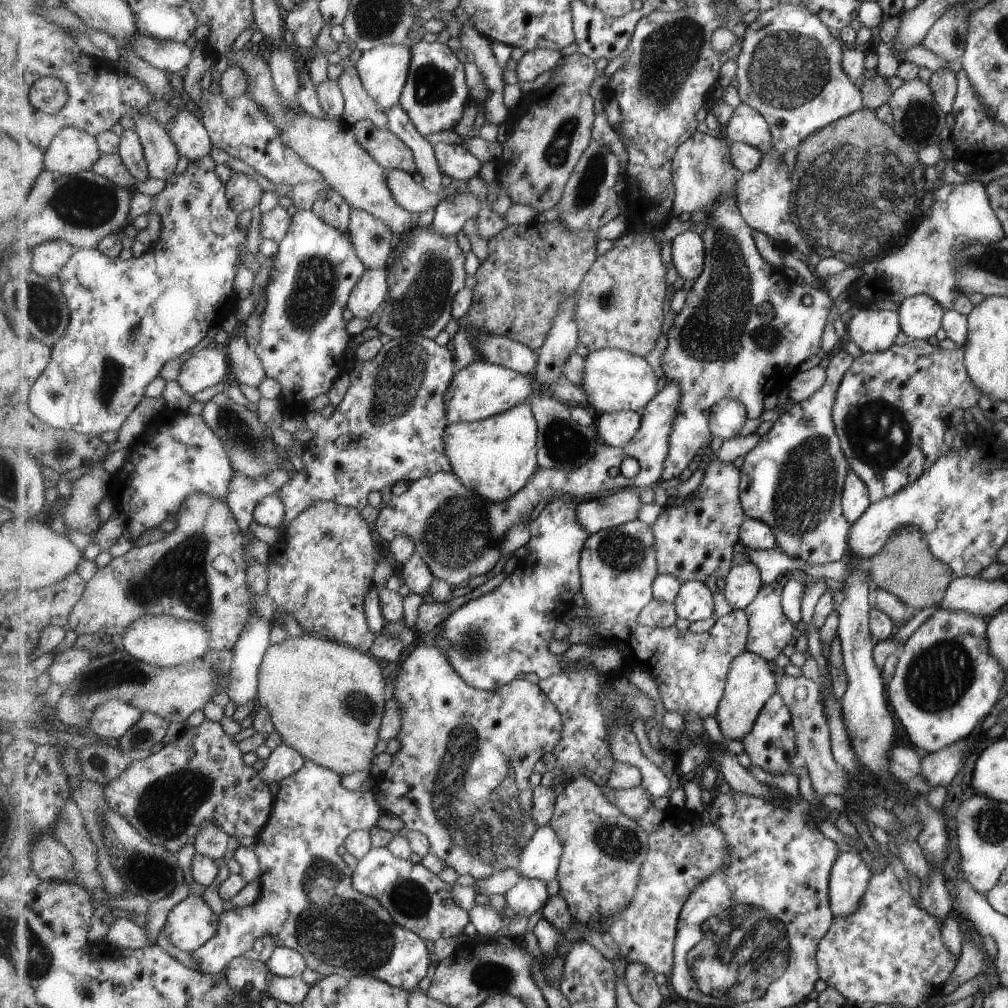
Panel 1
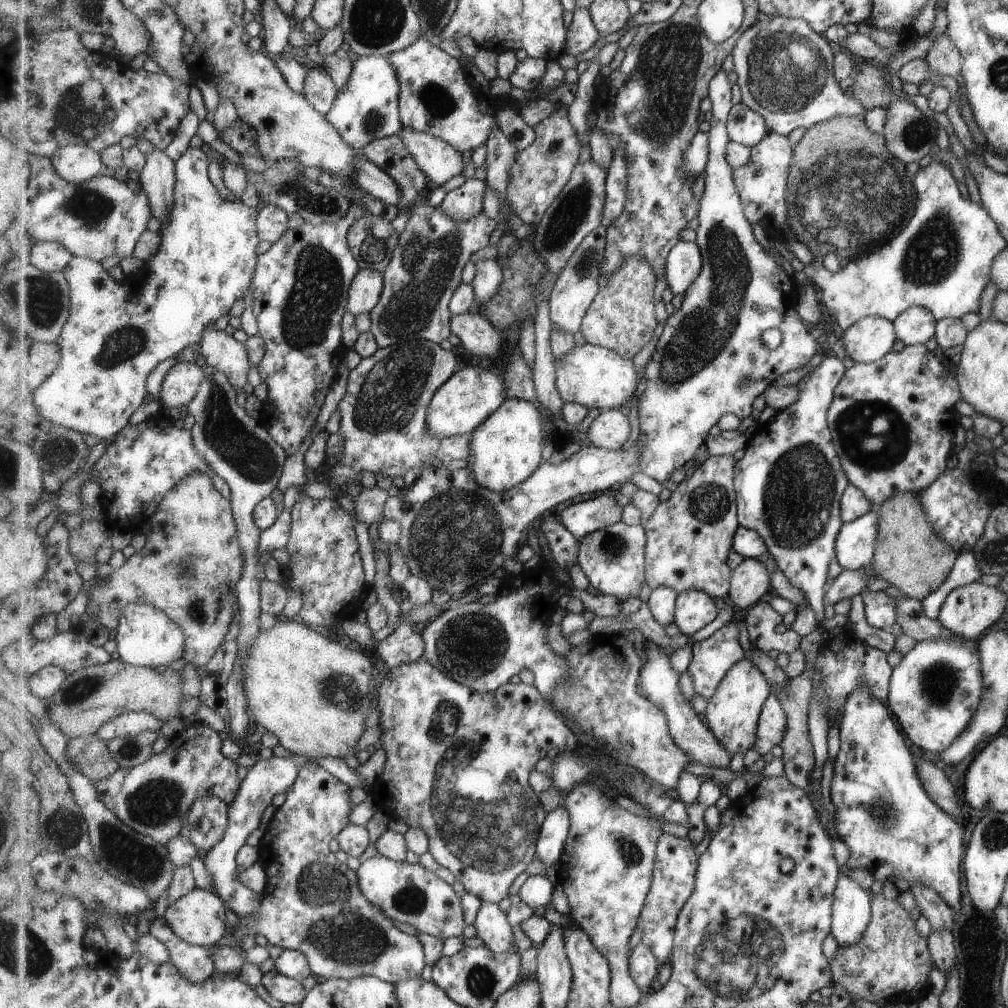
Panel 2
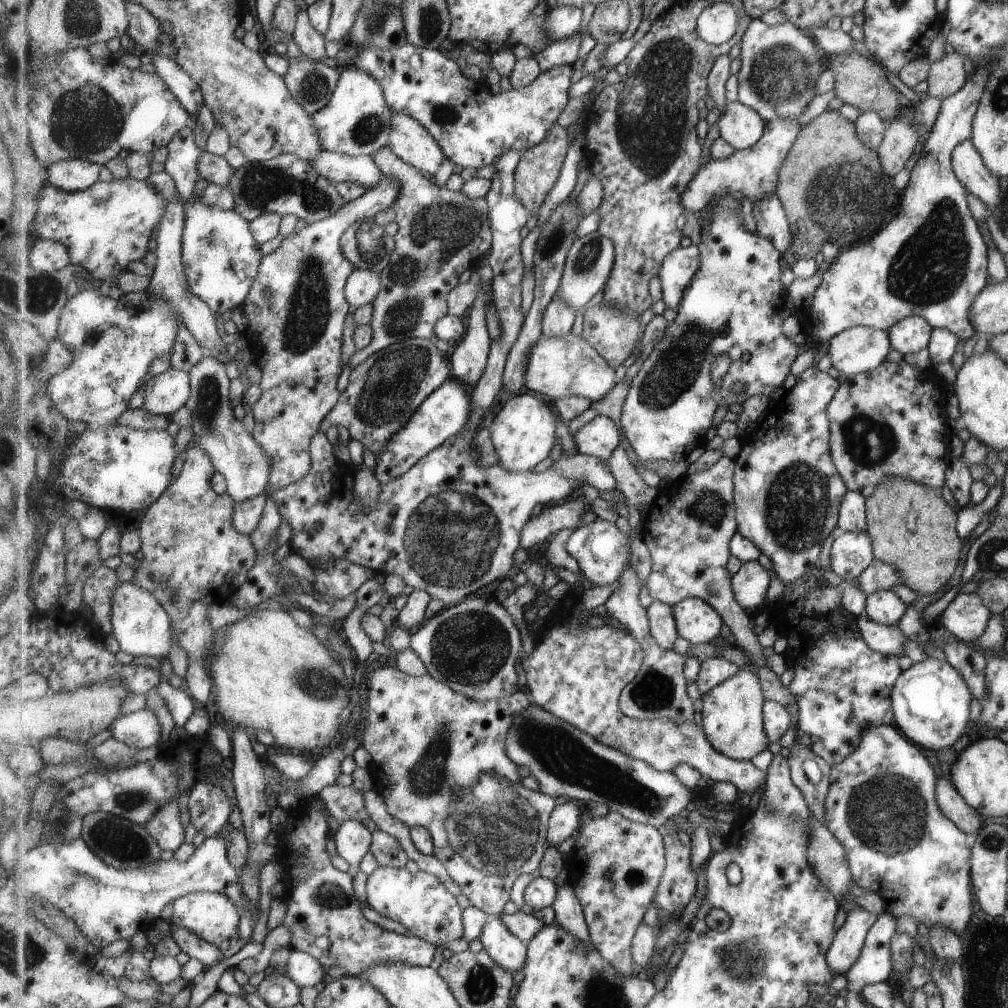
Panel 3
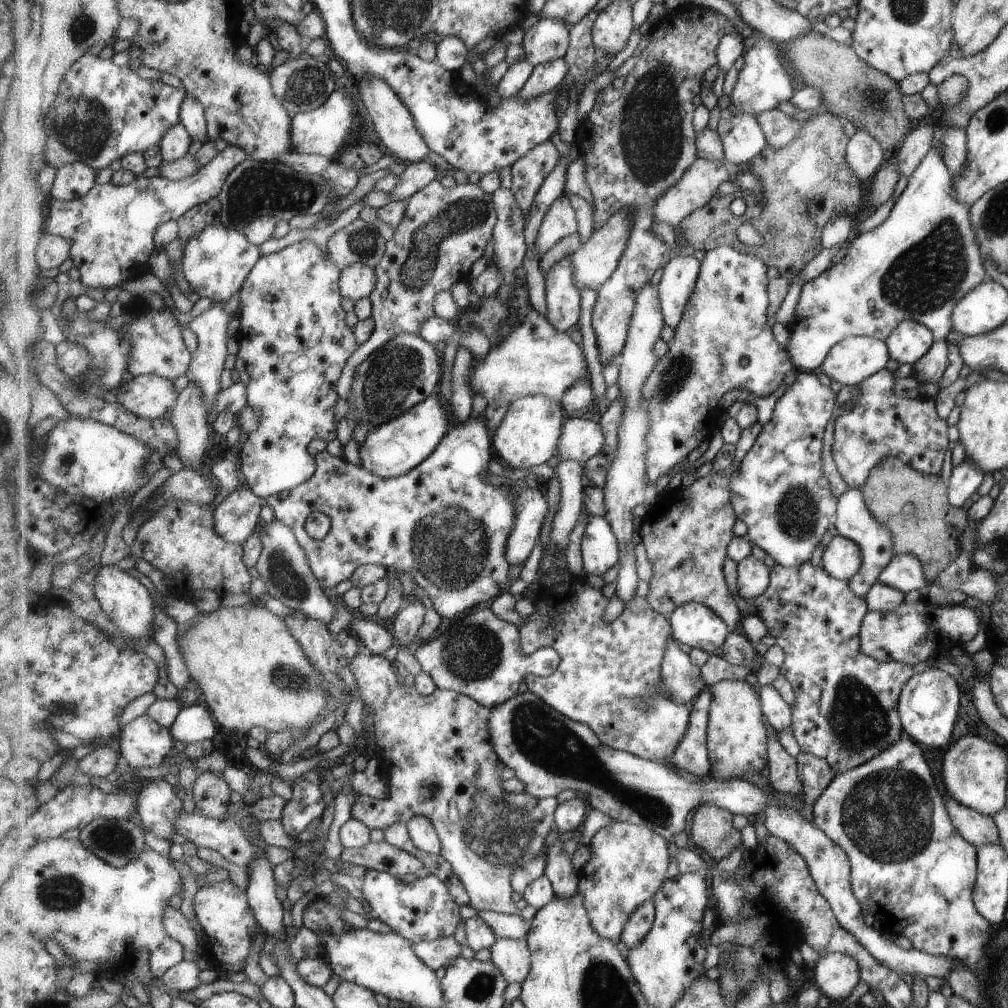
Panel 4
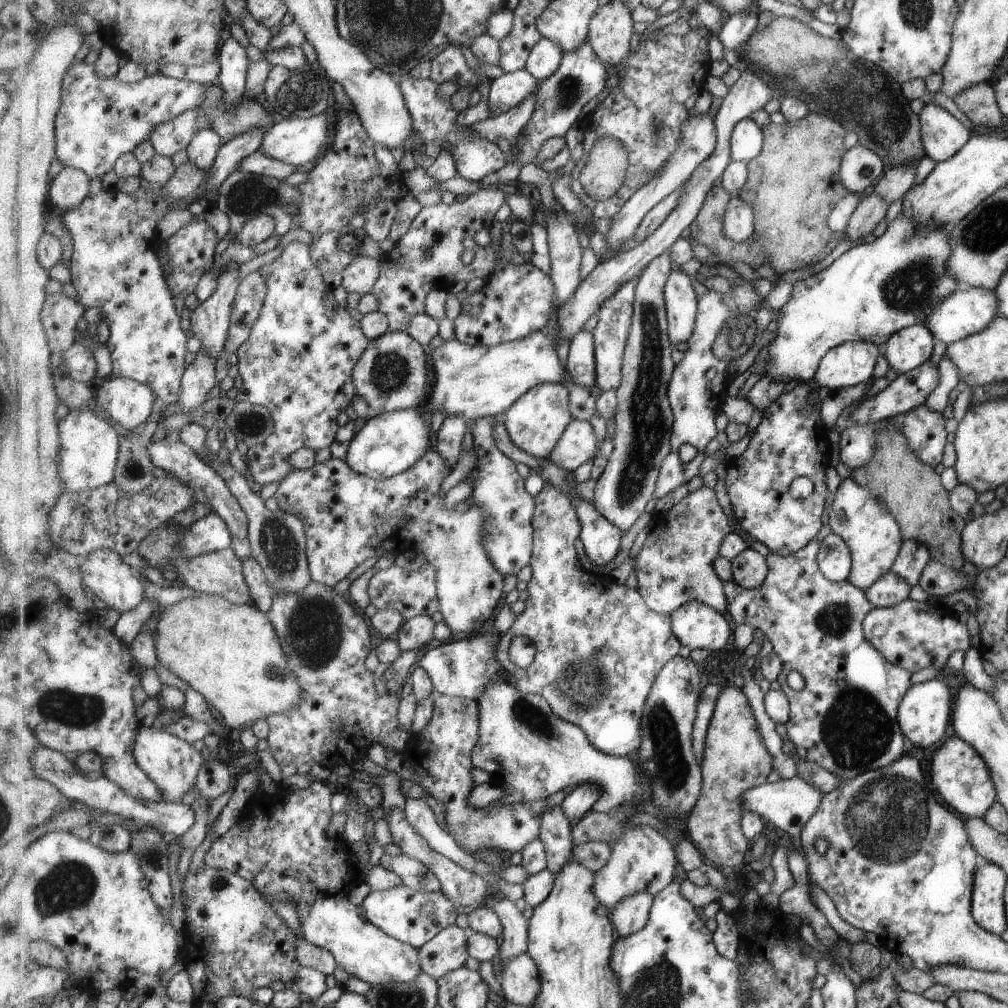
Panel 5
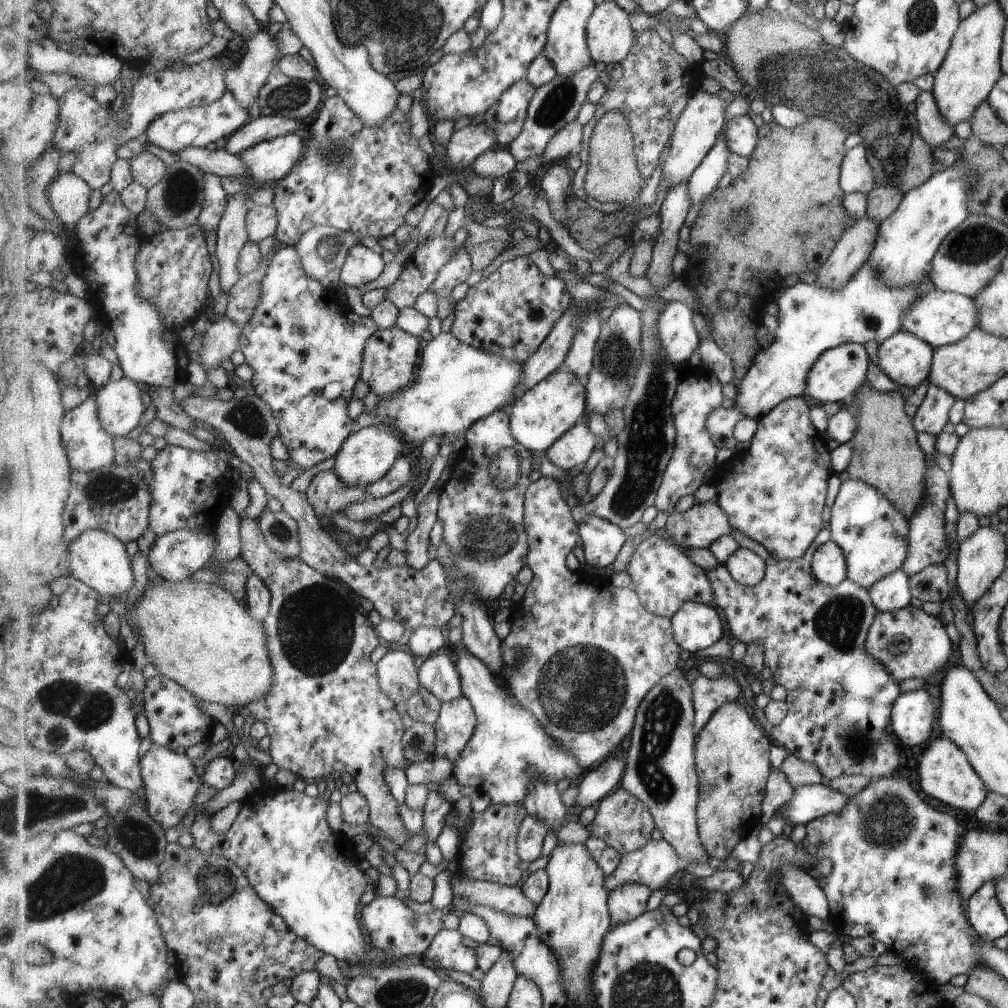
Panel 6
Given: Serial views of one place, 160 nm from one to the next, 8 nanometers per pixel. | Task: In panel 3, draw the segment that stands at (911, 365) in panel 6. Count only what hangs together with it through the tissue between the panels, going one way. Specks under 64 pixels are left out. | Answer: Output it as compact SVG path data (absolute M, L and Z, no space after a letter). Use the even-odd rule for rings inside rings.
M907 316L900 322L889 328L889 341L892 342L893 350L902 355L911 354L928 347L931 338L932 326L921 316Z

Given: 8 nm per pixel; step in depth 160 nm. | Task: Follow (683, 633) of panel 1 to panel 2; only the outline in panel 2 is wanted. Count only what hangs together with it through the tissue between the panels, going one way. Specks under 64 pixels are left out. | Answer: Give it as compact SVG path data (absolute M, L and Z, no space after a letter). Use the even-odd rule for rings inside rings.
M617 522L605 528L597 530L593 534L587 534L581 541L581 550L579 550L578 565L588 578L590 586L605 596L615 596L619 598L620 604L629 600L629 598L639 598L643 583L647 583L647 544L648 533L645 528L639 525L627 525L625 522ZM733 619L714 632L709 638L693 644L692 661L687 671L693 676L695 691L699 696L711 700L719 690L725 676L728 676L728 673L732 671L732 667L746 658L745 650L743 650L743 646L739 642L739 632L741 632L739 626L741 626L741 622L746 625L743 619Z

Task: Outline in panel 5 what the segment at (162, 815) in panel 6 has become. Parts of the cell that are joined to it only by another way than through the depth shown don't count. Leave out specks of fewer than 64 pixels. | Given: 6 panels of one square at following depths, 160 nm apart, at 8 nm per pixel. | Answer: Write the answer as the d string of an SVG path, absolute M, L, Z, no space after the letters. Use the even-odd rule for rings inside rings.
M151 726L139 730L136 744L133 744L133 756L140 768L161 786L161 792L165 792L167 802L181 801L191 788L195 788L197 776L206 762L203 754L197 752L191 744L169 734L167 730L157 730Z

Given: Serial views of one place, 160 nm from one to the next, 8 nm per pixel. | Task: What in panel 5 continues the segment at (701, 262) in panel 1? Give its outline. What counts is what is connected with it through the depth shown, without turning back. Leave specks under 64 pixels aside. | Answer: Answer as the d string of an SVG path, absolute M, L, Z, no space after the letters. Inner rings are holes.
M673 269L665 286L665 300L668 314L668 334L672 344L687 343L693 336L698 314L697 292L693 288L692 276Z

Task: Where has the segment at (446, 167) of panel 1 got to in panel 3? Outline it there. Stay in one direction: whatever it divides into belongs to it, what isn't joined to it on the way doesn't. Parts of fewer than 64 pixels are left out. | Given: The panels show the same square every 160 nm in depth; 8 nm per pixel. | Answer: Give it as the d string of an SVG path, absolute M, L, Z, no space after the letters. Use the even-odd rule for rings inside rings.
M399 112L393 113L393 132L388 146L405 162L428 176L435 175L443 160L448 159L443 146L429 128Z

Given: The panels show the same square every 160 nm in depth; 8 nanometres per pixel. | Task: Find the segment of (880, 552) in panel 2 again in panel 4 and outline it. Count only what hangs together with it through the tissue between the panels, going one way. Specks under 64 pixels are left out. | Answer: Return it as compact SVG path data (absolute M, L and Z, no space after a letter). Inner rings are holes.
M883 458L873 466L859 490L868 512L892 534L894 553L915 556L927 585L934 583L937 576L962 554L957 538L967 526L966 509L949 504L940 476L925 476L897 458Z

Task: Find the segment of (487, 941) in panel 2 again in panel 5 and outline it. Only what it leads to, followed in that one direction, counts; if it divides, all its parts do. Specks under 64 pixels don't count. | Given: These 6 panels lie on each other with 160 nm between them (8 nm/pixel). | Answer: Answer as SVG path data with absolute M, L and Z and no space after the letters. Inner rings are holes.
M523 952L502 966L499 983L503 997L512 1004L533 1007L541 995L540 969L529 952Z

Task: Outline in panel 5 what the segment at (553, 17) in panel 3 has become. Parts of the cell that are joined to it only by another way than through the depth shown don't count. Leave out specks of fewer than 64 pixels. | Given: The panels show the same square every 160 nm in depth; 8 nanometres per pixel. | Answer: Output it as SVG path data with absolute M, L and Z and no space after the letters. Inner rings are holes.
M541 38L540 43L533 48L528 59L526 70L529 70L538 80L545 81L561 67L565 50L549 40Z

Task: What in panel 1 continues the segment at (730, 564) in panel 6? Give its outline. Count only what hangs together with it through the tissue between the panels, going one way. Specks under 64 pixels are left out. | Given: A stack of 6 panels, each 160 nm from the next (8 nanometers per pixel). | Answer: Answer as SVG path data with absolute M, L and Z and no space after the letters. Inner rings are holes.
M751 561L733 566L725 579L724 596L734 609L746 609L763 588L761 569Z

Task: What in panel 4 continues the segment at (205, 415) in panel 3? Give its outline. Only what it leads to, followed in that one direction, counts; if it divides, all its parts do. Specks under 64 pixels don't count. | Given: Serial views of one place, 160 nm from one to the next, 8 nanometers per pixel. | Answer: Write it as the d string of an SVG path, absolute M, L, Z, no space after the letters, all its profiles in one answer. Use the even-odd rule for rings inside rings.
M213 303L212 308L204 311L195 317L189 324L189 328L197 337L197 348L192 353L192 364L190 365L187 376L189 380L195 382L205 398L205 406L207 406L207 416L217 400L217 394L221 392L221 374L225 370L225 360L228 360L227 338L232 335L236 319L232 318L223 310L225 304Z

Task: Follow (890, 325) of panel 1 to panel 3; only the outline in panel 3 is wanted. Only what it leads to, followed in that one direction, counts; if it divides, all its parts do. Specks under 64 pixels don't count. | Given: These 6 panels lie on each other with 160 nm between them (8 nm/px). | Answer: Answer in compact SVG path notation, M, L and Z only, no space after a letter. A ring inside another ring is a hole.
M862 325L848 327L827 344L831 371L847 377L880 367L886 360L889 344L892 342L885 330Z

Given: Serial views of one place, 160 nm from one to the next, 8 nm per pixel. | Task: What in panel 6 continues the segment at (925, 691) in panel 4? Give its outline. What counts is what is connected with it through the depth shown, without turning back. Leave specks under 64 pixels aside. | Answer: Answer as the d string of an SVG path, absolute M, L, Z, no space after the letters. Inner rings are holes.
M915 689L900 693L892 704L891 732L902 746L922 745L935 720L935 706L925 690Z

